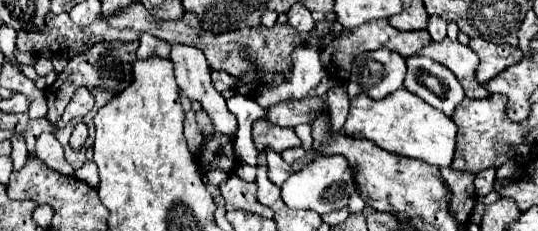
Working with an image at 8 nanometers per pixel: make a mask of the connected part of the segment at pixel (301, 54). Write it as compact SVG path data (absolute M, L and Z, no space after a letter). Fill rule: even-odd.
M299 47L291 55L293 69L289 73L287 83L281 83L277 87L267 85L257 91L255 101L261 107L277 105L279 101L293 101L293 99L305 99L311 97L321 79L327 75L327 69L319 61L319 53L311 47Z

